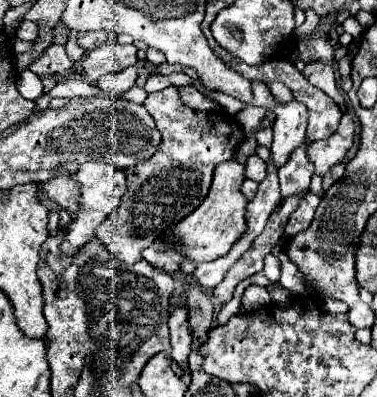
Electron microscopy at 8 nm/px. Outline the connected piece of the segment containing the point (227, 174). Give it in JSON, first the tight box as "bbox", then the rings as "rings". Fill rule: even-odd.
{"bbox":[142,160,248,274],"rings":[[[238,160],[216,166],[212,186],[210,186],[210,192],[204,198],[204,202],[188,218],[180,220],[172,230],[168,230],[162,238],[158,238],[154,244],[150,244],[142,252],[144,260],[154,268],[174,274],[176,270],[180,270],[186,256],[192,256],[200,264],[200,262],[208,262],[208,260],[228,254],[232,244],[244,232],[244,208],[246,208],[248,200],[240,192],[240,186],[246,179],[245,168],[246,165],[241,164]]]}

